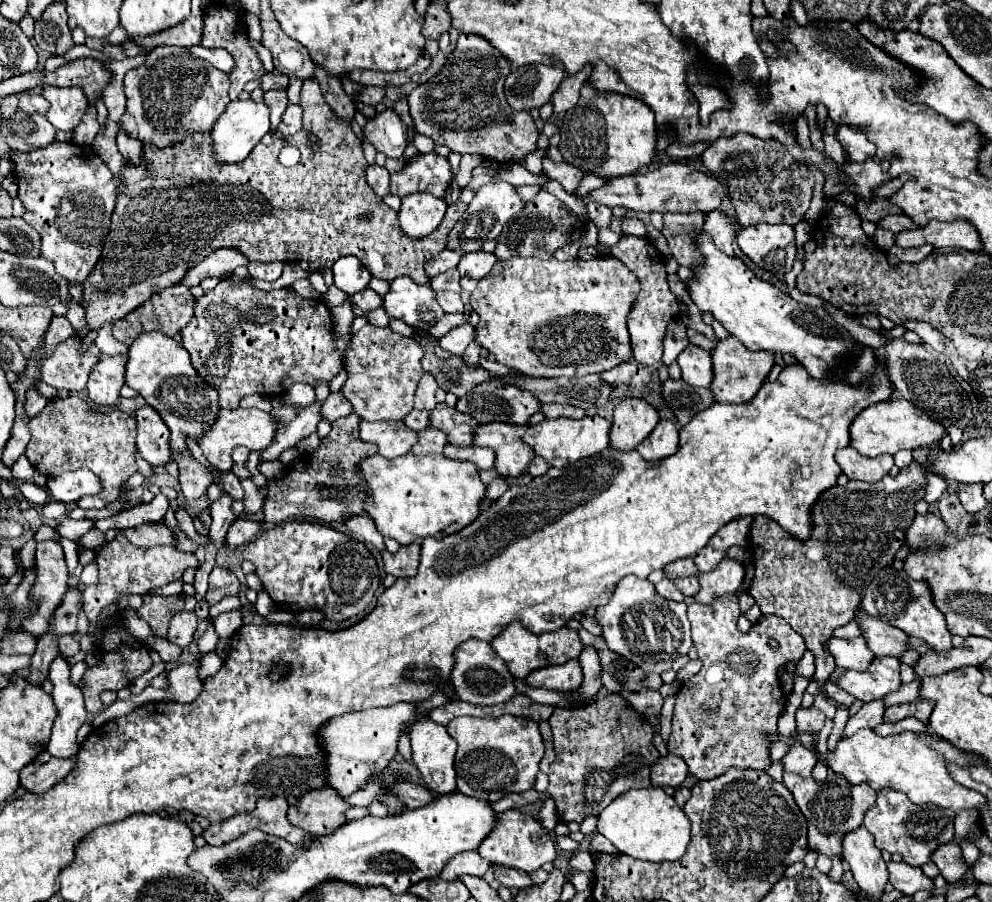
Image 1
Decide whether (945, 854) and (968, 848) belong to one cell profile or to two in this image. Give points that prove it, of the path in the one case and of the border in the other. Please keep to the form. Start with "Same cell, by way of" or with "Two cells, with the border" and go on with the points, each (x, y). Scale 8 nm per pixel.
Two cells, with the border (961, 846), (963, 858), (965, 859), (965, 862), (968, 864), (968, 867), (971, 870)

